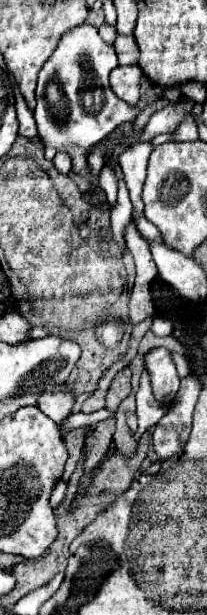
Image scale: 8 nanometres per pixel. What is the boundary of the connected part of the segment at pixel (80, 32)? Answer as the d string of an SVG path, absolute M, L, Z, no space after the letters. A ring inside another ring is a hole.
M80 25L68 31L52 57L44 63L38 75L36 87L36 109L34 119L38 125L38 139L44 147L52 147L58 153L68 153L72 159L72 171L86 179L94 181L92 167L88 163L90 149L100 143L110 131L114 131L124 121L134 121L134 117L152 102L162 98L154 87L146 92L146 99L138 109L132 109L126 101L118 99L110 89L108 75L118 65L116 51L112 45L104 43L96 27Z

